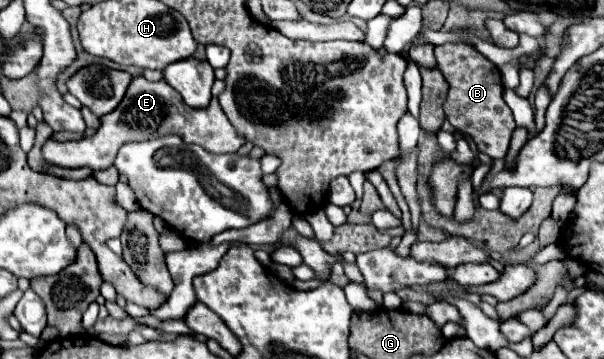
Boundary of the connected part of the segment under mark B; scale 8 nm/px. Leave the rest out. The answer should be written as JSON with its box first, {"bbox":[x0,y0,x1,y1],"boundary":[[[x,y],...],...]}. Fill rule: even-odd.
{"bbox":[436,44,516,160],"boundary":[[[468,44],[436,46],[436,60],[446,80],[454,82],[454,86],[450,86],[448,90],[448,100],[444,104],[446,118],[458,132],[470,134],[480,152],[488,154],[494,160],[504,158],[516,124],[512,120],[512,112],[508,112],[508,106],[502,98],[504,84],[500,70]]]}

